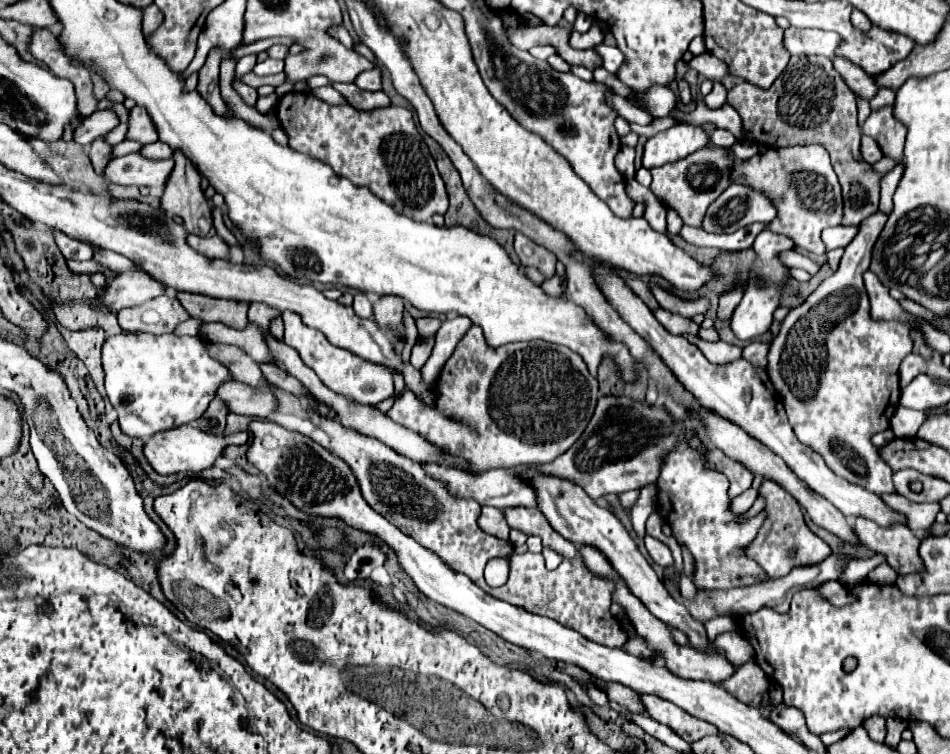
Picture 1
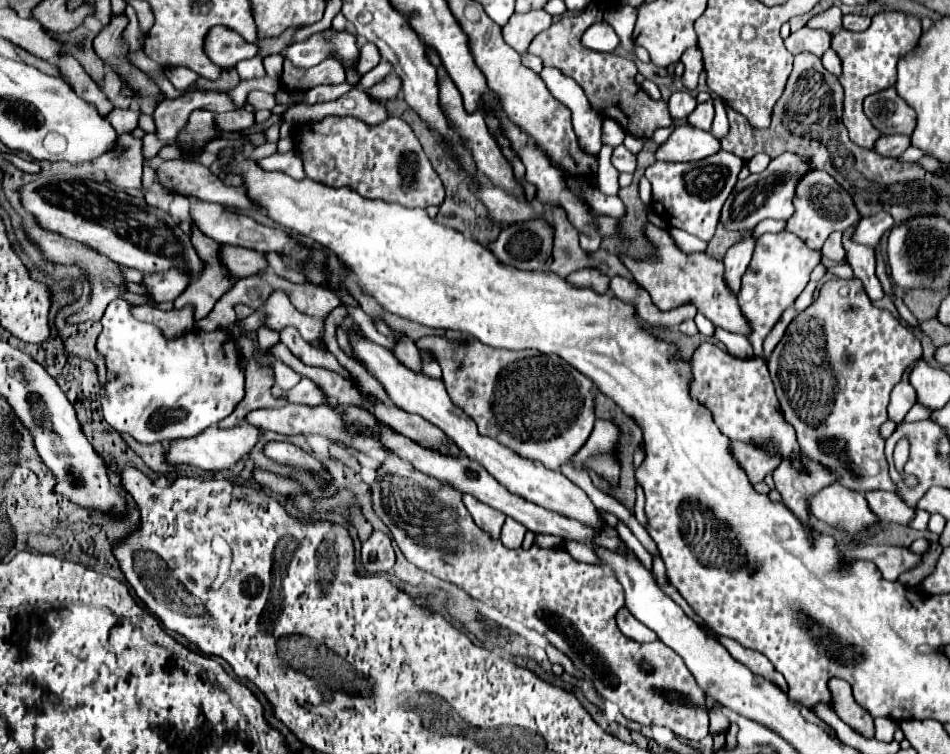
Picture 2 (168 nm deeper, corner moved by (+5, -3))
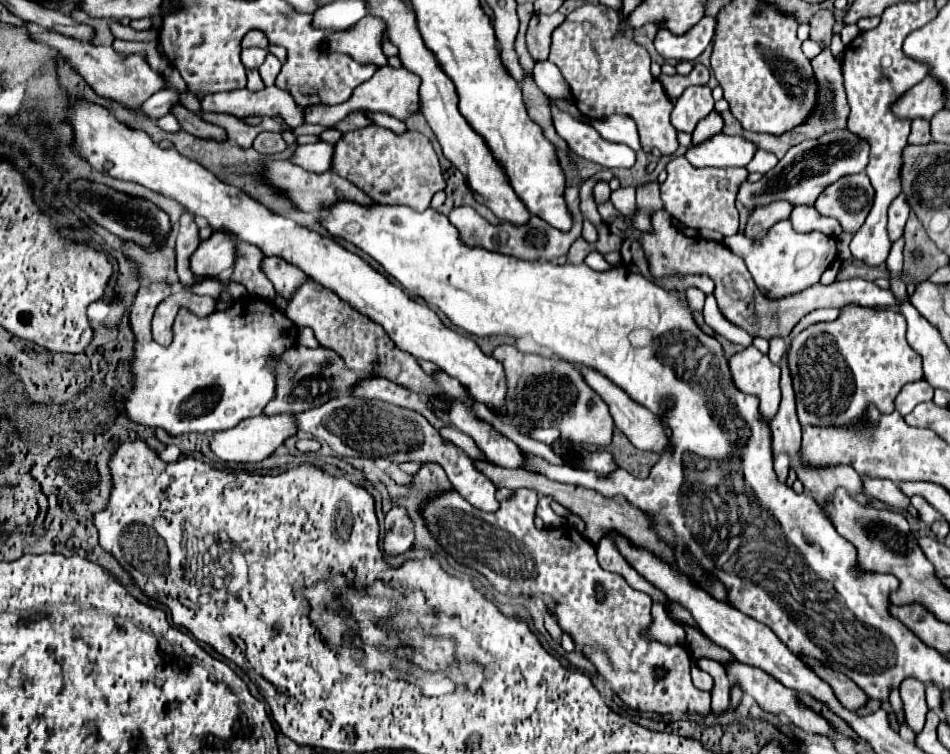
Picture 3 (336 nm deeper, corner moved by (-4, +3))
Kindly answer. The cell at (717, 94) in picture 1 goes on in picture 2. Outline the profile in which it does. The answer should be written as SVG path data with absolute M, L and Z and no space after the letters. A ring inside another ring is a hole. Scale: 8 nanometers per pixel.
M709 99L707 103L699 103L697 109L687 117L687 123L695 129L703 129L703 131L711 131L711 123L713 123L713 101Z

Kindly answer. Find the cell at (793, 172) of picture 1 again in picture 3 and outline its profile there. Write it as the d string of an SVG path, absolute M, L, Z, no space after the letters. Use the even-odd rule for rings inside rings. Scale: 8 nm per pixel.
M856 173L852 177L840 177L824 189L816 199L814 207L820 215L834 217L840 221L844 231L856 233L864 223L874 199L874 189L866 173Z

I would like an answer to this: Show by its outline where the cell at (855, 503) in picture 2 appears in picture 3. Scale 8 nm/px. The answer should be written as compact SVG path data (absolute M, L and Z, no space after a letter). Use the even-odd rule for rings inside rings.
M798 455L792 457L790 461L792 461L792 467L794 467L798 479L802 481L804 489L818 503L824 503L824 497L830 497L840 487L848 489L850 495L858 495L862 491L860 475L848 465L836 465L836 467L828 467L828 469L812 469L812 467L804 467L798 461Z

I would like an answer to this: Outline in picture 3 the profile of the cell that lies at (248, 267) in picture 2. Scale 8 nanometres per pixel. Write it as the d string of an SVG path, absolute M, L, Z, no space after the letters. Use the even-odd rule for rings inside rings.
M264 257L262 271L274 283L276 293L280 293L286 299L290 299L290 295L294 293L296 287L300 287L308 281L308 277L300 269L296 269L282 257Z

